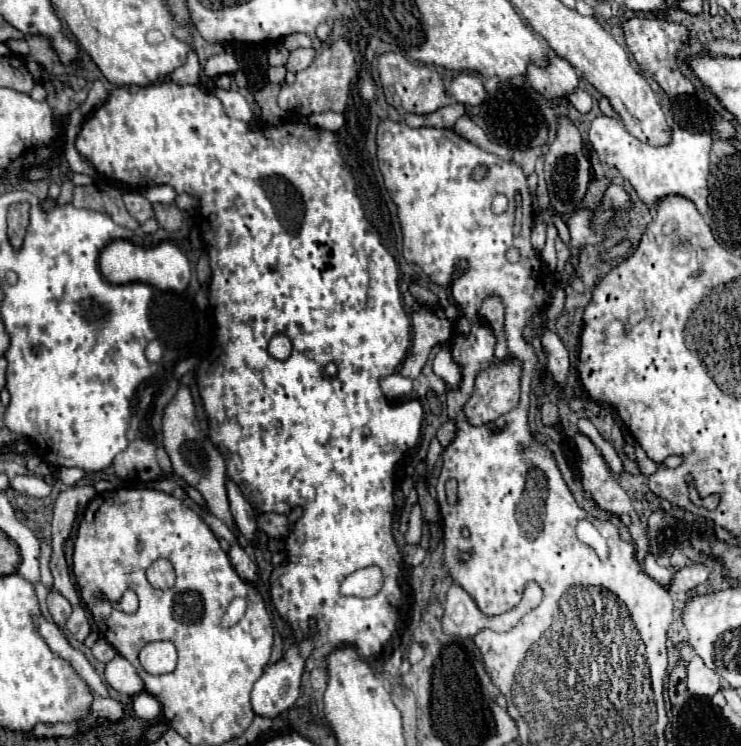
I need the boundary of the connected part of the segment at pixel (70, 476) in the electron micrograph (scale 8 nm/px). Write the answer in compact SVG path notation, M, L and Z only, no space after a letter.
M60 467L56 472L56 477L67 486L76 485L84 476L85 472L75 467Z

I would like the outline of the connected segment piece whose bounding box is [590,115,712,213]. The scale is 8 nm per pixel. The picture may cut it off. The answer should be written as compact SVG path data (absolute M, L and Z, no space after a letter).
M600 115L592 121L590 143L592 143L592 147L596 149L596 153L600 155L602 161L618 167L618 171L632 183L638 197L648 207L654 207L656 201L664 195L678 193L678 195L686 195L688 199L692 199L700 213L706 213L706 209L708 209L708 203L706 203L708 183L706 181L708 181L708 173L710 173L708 151L710 151L710 145L712 145L710 135L674 129L670 145L652 147L652 145L646 145L646 143L638 141L636 137L632 137L624 129L620 119Z

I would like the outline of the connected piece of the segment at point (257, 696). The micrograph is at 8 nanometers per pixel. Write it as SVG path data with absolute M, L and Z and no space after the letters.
M296 643L292 653L270 665L252 689L252 709L264 717L276 717L290 709L300 693L300 679L304 673L304 659L310 655L312 643Z

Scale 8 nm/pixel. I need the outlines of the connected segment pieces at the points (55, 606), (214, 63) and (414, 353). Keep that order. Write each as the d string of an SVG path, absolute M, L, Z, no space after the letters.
M52 589L52 591L48 593L46 605L48 605L48 609L50 609L50 613L52 613L52 617L54 617L54 621L56 621L58 625L64 625L66 619L70 617L70 613L72 613L72 605L70 605L68 599L62 597L56 589Z
M220 53L220 55L212 55L204 67L204 73L208 77L218 77L218 75L232 75L238 71L238 63L234 59L234 55L230 53Z
M412 313L412 349L406 361L402 363L400 373L404 377L418 377L428 353L436 345L446 345L452 335L452 323L448 319L438 319L430 313Z

